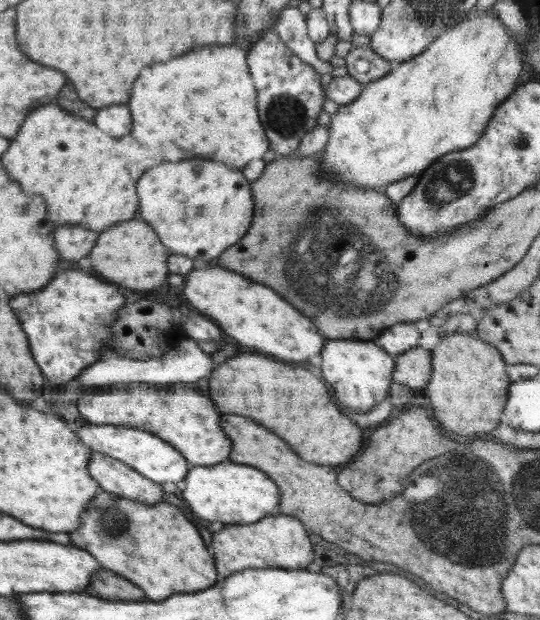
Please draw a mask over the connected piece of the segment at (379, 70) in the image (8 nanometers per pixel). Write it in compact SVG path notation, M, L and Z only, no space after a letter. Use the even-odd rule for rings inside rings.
M356 46L345 56L348 76L366 85L383 78L391 71L391 63L369 46Z

